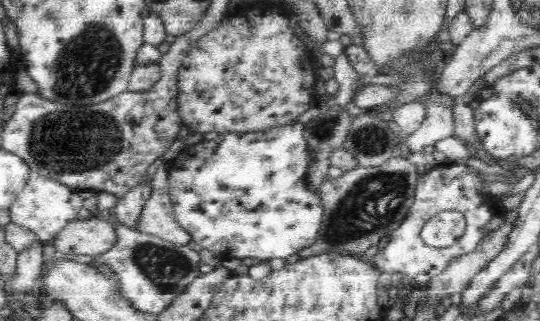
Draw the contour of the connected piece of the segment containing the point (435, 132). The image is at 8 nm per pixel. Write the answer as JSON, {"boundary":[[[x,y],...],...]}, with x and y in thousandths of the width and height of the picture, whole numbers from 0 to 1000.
{"boundary":[[[794,293],[776,308],[789,333],[783,383],[765,414],[752,424],[752,458],[765,474],[776,474],[791,452],[804,452],[843,421],[843,374],[835,349],[839,308]]]}

